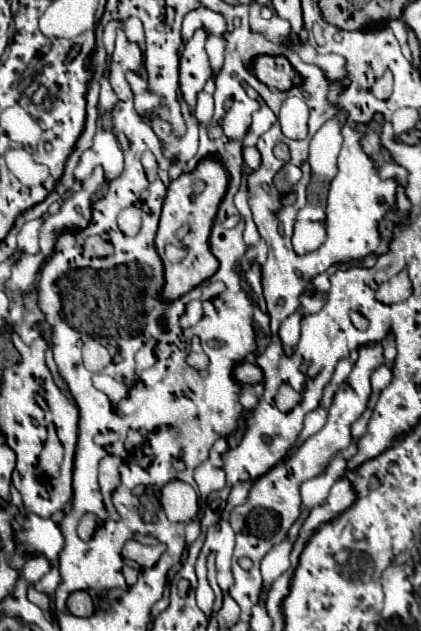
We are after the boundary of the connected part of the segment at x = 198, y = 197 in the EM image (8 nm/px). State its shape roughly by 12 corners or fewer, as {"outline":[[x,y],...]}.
{"outline":[[215,155],[171,181],[155,247],[173,301],[217,271],[229,185]]}

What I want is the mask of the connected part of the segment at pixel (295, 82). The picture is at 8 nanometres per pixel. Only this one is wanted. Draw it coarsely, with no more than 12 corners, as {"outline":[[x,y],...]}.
{"outline":[[257,57],[253,73],[267,87],[289,91],[303,79],[285,57]]}

